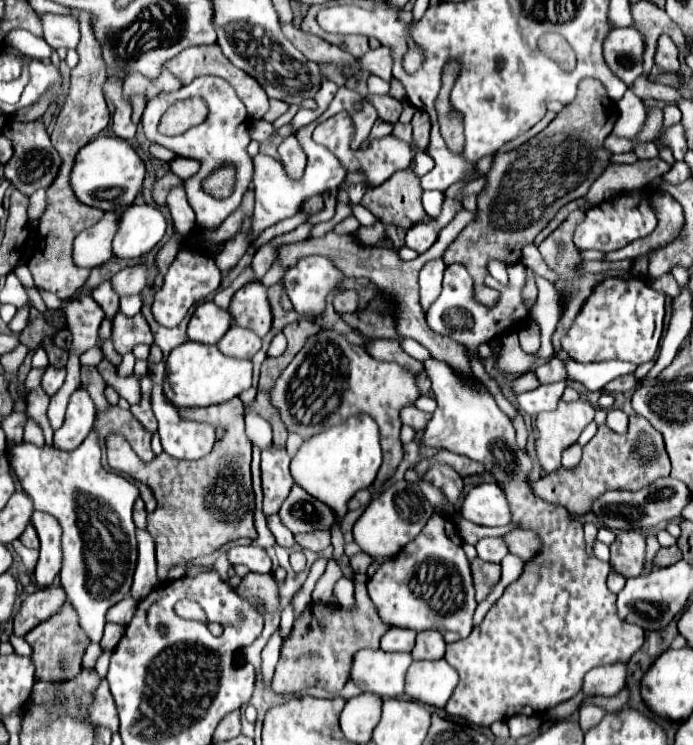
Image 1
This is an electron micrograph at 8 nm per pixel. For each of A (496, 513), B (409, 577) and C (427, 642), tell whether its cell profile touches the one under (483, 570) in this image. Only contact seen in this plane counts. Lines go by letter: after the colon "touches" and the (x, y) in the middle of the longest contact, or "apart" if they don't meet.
A: apart
B: touches (472, 582)
C: apart

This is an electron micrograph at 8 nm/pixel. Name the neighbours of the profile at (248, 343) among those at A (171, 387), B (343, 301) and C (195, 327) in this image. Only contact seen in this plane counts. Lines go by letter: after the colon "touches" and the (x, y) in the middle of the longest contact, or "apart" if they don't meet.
A: touches (231, 355)
B: apart
C: touches (225, 333)

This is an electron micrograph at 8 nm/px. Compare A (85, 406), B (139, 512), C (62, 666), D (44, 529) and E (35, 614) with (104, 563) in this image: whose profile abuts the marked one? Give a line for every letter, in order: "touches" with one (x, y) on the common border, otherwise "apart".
A: touches (73, 449)
B: touches (131, 512)
C: touches (78, 621)
D: touches (61, 538)
E: touches (63, 590)

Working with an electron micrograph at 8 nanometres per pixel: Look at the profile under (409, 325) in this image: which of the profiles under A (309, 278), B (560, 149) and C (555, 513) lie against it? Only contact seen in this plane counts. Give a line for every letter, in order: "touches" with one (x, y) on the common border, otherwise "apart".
A: touches (313, 255)
B: touches (457, 235)
C: touches (451, 366)

